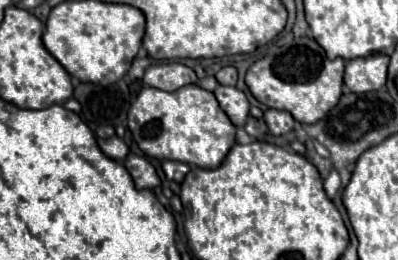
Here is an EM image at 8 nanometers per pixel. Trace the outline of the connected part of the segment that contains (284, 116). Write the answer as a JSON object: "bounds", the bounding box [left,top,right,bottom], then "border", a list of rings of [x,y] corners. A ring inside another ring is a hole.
{"bounds":[264,110,294,136],"border":[[[266,110],[264,120],[268,124],[268,130],[274,136],[286,134],[286,132],[290,132],[294,128],[294,118],[288,112],[282,112],[282,110]]]}

